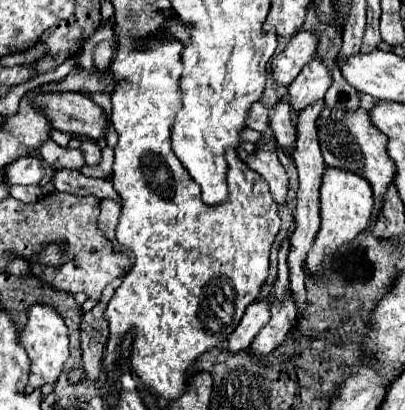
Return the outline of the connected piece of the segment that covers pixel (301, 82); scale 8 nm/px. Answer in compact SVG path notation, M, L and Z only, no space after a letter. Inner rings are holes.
M310 61L304 65L300 75L290 83L288 87L288 97L290 97L290 107L294 111L302 111L308 105L312 105L318 99L324 99L328 87L330 87L330 73L320 61Z

